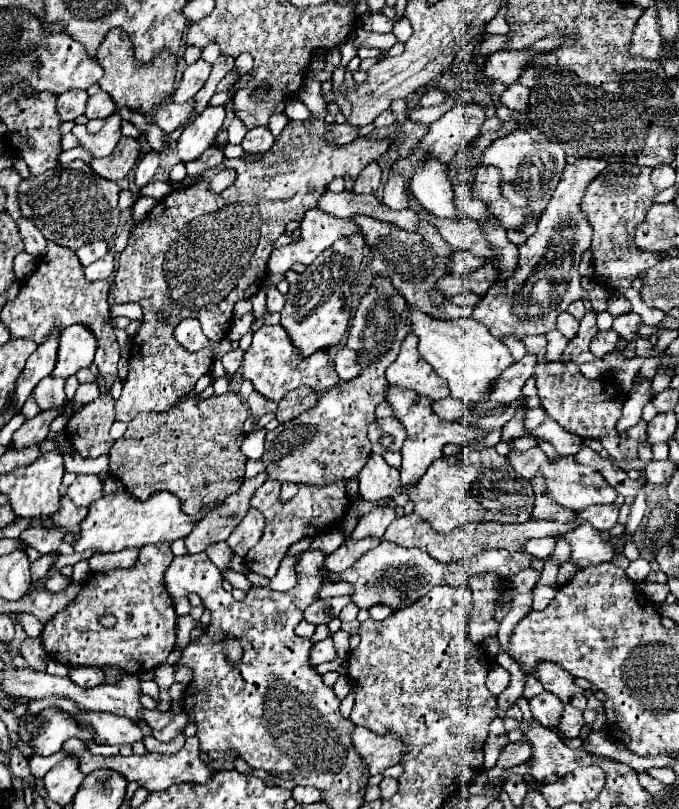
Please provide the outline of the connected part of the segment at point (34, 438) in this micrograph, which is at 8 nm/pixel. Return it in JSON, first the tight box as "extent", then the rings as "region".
{"extent":[13,410,55,450],"region":[[[47,410],[47,412],[39,412],[35,418],[29,418],[15,434],[13,434],[13,442],[15,448],[21,450],[25,446],[33,446],[37,442],[43,442],[51,430],[51,422],[55,420],[55,412]]]}

